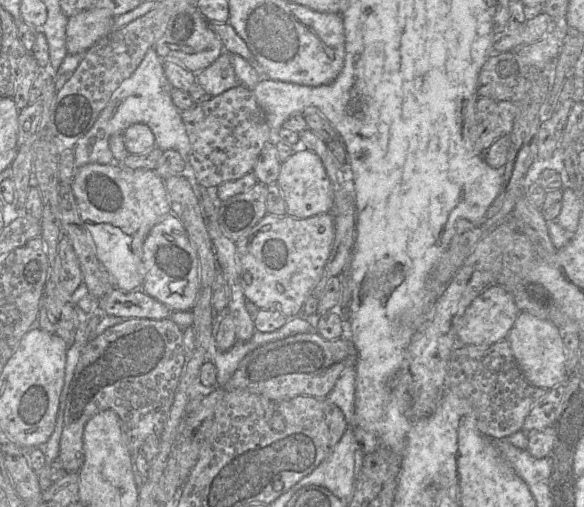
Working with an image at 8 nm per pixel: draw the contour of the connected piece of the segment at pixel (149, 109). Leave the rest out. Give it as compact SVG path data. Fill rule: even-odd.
M151 47L133 74L113 92L94 125L77 141L73 148L76 169L90 163L115 163L109 148L110 136L123 134L125 129L132 124L143 123L152 130L155 136L155 144L159 149L162 151L172 149L179 152L186 162L181 175L186 177L190 184L196 185L194 170L189 163L189 137L181 117L181 111L172 102L171 91L173 87L165 77L163 61L164 59L158 55L155 48Z

